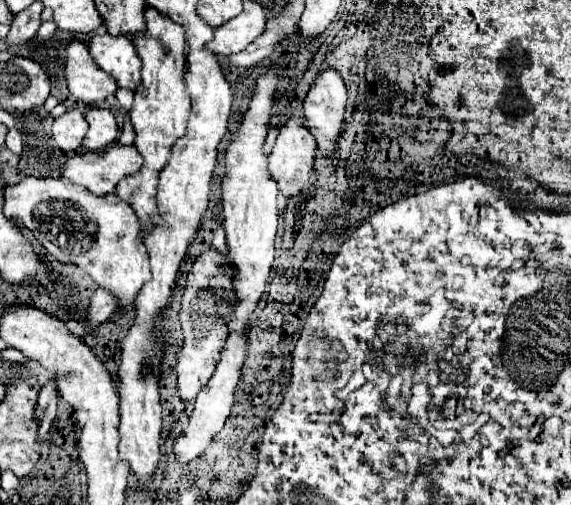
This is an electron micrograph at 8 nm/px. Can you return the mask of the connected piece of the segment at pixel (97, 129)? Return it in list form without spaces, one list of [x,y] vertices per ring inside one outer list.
[[[88,109],[84,113],[88,121],[88,133],[84,137],[84,147],[90,151],[102,151],[110,147],[118,137],[118,123],[110,109]]]

